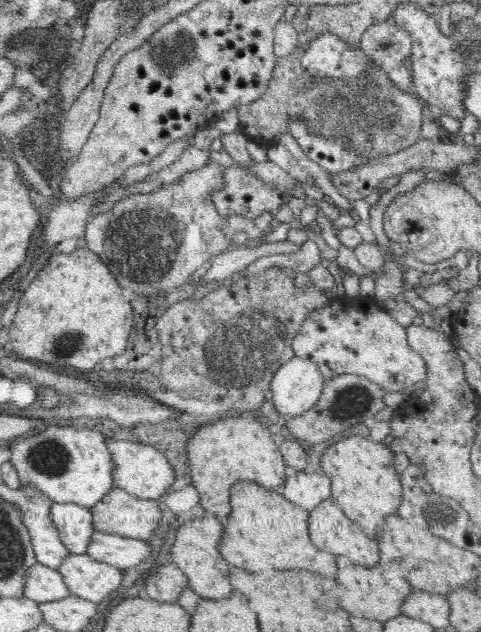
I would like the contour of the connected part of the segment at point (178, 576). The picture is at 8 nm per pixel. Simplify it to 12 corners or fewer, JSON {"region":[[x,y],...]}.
{"region":[[175,563],[146,581],[146,595],[176,603],[188,578]]}

